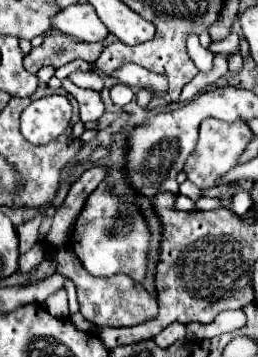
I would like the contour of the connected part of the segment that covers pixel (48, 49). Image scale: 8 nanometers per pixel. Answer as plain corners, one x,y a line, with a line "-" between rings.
55,34
55,36
45,36
43,44
33,48
23,58
23,64
25,64
27,72
37,74
37,70
45,64
59,68
75,58
95,62
101,50
103,50
103,44
83,44
83,42
75,42
73,38
67,38
63,34

